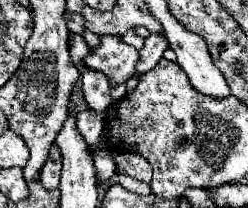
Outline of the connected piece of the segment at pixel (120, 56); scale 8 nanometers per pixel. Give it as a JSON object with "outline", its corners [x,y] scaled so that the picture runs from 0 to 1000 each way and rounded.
{"outline":[[[403,173],[403,221],[371,231],[363,279],[347,279],[347,317],[435,356],[444,413],[524,385],[556,298],[565,240],[492,202],[476,173]]]}

